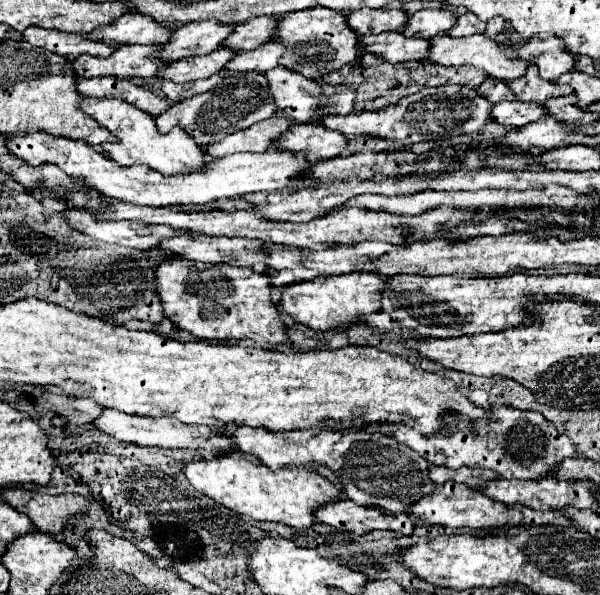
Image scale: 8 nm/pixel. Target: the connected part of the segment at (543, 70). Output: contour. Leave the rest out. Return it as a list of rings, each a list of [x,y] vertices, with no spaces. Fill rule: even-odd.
[[[540,33],[532,37],[528,43],[520,47],[516,57],[534,63],[540,69],[540,77],[548,81],[556,81],[562,73],[568,73],[574,69],[576,55],[570,53],[564,45],[564,41],[556,35]]]

